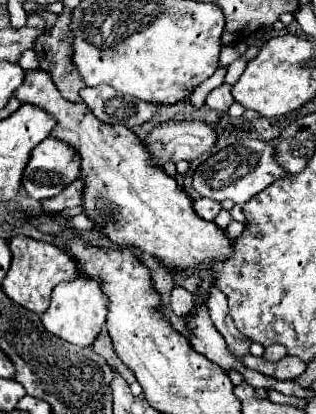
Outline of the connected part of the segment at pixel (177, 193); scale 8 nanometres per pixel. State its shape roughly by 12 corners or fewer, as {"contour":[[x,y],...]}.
{"contour":[[40,69],[16,89],[82,159],[82,207],[110,241],[214,285],[232,241],[124,125]]}

